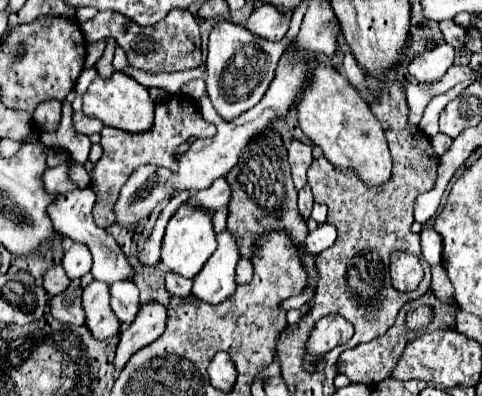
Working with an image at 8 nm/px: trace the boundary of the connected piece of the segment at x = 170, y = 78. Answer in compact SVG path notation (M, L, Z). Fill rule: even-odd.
M198 65L196 69L190 69L190 71L182 71L182 73L160 73L160 75L150 75L150 73L144 73L144 71L138 71L138 69L130 69L126 67L124 73L132 75L138 83L142 83L144 87L160 87L160 89L166 89L168 93L178 93L182 89L182 85L186 85L190 79L202 79L204 73L206 73L206 65Z

